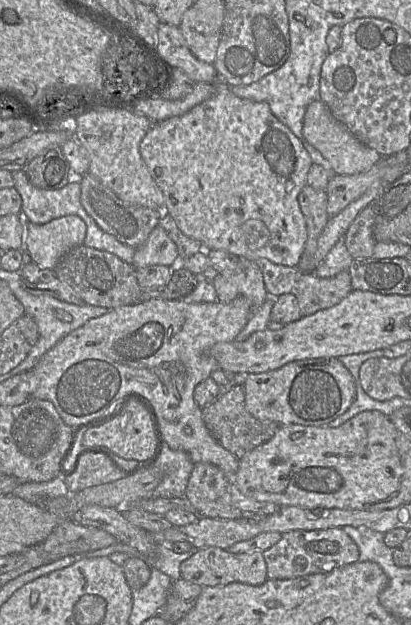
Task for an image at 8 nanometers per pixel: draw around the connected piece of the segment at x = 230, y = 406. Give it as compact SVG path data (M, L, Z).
M241 380L240 383L224 388L217 399L203 407L202 418L212 436L237 459L270 440L280 427L277 422L259 421L246 410Z

